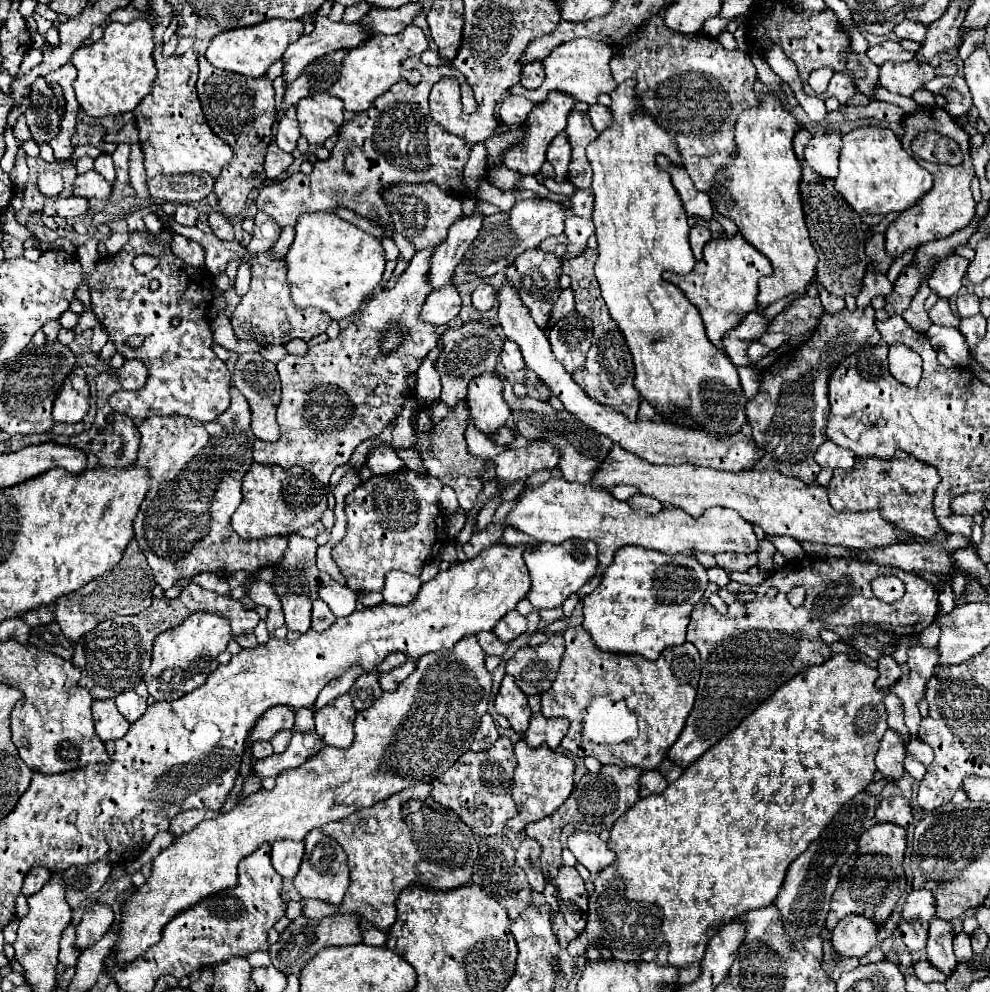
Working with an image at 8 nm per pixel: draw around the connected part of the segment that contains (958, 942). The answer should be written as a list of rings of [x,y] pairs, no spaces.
[[[964,931],[958,933],[958,935],[954,935],[952,945],[954,945],[954,955],[956,955],[956,961],[958,961],[958,963],[962,963],[962,961],[966,961],[966,959],[972,957],[970,937],[968,937]]]

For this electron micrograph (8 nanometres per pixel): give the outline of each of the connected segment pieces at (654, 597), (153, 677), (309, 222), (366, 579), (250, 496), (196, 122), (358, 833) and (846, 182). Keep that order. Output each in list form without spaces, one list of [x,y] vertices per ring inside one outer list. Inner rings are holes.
[[[642,547],[618,549],[610,567],[602,575],[602,583],[584,599],[584,629],[592,635],[602,651],[610,653],[638,653],[646,659],[656,659],[666,647],[682,645],[686,641],[686,627],[692,607],[702,599],[708,587],[706,569],[694,555],[666,555]]]
[[[194,613],[178,627],[172,627],[156,637],[152,651],[152,665],[144,675],[148,693],[156,701],[174,701],[184,693],[200,687],[208,675],[218,667],[218,655],[228,647],[228,641],[234,639],[230,621],[214,613]]]
[[[304,213],[302,217],[298,217],[296,239],[286,253],[286,263],[288,263],[288,283],[292,289],[290,293],[292,301],[298,307],[308,307],[308,305],[320,307],[332,319],[340,321],[356,313],[364,297],[380,283],[386,259],[384,259],[384,249],[374,235],[358,229],[348,221],[342,221],[340,217],[334,217],[334,213]]]
[[[406,469],[402,473],[394,473],[394,477],[382,477],[374,475],[372,479],[364,481],[360,487],[356,487],[352,493],[346,495],[344,511],[348,517],[348,529],[346,537],[334,545],[332,559],[340,567],[342,575],[348,579],[348,587],[354,593],[360,591],[382,591],[384,589],[384,577],[392,569],[406,571],[410,575],[420,575],[424,563],[434,557],[442,549],[442,535],[446,541],[446,523],[444,513],[438,507],[438,493],[442,489],[442,483],[436,477],[420,477],[418,473]]]
[[[252,463],[250,471],[242,477],[242,495],[244,495],[244,501],[236,509],[236,513],[232,515],[232,529],[242,539],[262,539],[262,537],[270,537],[270,535],[286,537],[292,531],[298,531],[302,527],[308,527],[308,525],[316,523],[322,517],[322,513],[326,511],[326,507],[328,507],[326,485],[318,485],[314,481],[314,477],[310,477],[310,473],[306,473],[302,467],[278,469],[276,465]]]
[[[154,45],[154,61],[158,69],[158,81],[154,83],[154,93],[134,109],[136,117],[136,127],[140,131],[140,147],[144,151],[144,165],[146,165],[146,175],[152,179],[154,175],[176,175],[176,173],[192,173],[192,171],[206,171],[212,177],[218,177],[222,167],[230,163],[232,149],[212,133],[208,127],[208,121],[200,109],[198,93],[196,93],[196,79],[198,79],[198,51],[190,49],[184,55],[170,55],[166,57],[162,53],[162,45]]]
[[[422,783],[416,787],[404,789],[400,793],[394,793],[394,797],[388,797],[380,805],[358,809],[356,813],[352,813],[350,817],[342,821],[334,821],[320,827],[320,831],[326,831],[326,835],[338,841],[338,845],[344,849],[348,857],[348,867],[350,867],[350,887],[340,907],[326,905],[324,901],[302,899],[300,901],[302,915],[310,919],[324,919],[332,913],[346,911],[346,913],[358,913],[360,917],[374,923],[374,927],[378,929],[390,929],[390,925],[396,921],[396,899],[400,891],[406,889],[408,885],[422,885],[422,887],[432,887],[440,891],[466,885],[472,877],[472,865],[478,859],[478,843],[474,843],[474,837],[466,837],[472,833],[460,823],[460,817],[456,817],[456,813],[452,813],[450,809],[442,809],[442,805],[432,801],[430,791],[432,791],[432,785]]]
[[[858,127],[842,137],[840,171],[834,187],[858,215],[888,215],[914,205],[930,191],[932,177],[900,145],[890,129]]]

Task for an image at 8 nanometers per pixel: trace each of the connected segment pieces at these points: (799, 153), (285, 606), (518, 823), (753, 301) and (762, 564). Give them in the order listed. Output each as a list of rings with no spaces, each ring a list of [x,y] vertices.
[[[798,131],[794,135],[794,151],[796,151],[796,157],[802,161],[804,159],[804,147],[806,143],[812,139],[812,133],[810,131]]]
[[[286,593],[282,597],[282,611],[286,617],[288,631],[306,633],[310,629],[310,605],[312,605],[312,601],[302,595]]]
[[[520,739],[514,745],[514,753],[516,753],[518,765],[514,769],[512,797],[514,797],[520,811],[514,819],[508,821],[506,827],[512,833],[520,833],[520,831],[524,831],[524,827],[528,823],[540,821],[540,819],[548,817],[550,813],[554,813],[570,797],[572,787],[574,787],[574,761],[562,753],[546,749],[544,745],[538,749],[532,749],[526,745],[524,739]]]
[[[738,233],[732,239],[714,237],[704,247],[704,257],[688,275],[670,273],[670,283],[676,285],[688,301],[700,311],[700,317],[706,327],[706,335],[712,345],[724,349],[722,337],[732,331],[740,321],[758,307],[758,279],[770,275],[772,265],[762,257],[752,245],[746,245],[746,239]]]
[[[768,540],[759,541],[758,554],[758,564],[757,567],[759,572],[772,572],[773,570],[773,557],[776,553],[776,548],[772,542]]]

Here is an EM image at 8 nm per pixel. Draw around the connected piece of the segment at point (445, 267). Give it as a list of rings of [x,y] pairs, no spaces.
[[[474,209],[470,215],[464,213],[450,227],[446,241],[436,247],[436,253],[434,253],[432,263],[430,263],[428,281],[430,281],[432,289],[438,289],[438,287],[450,283],[454,267],[458,265],[458,261],[462,261],[464,253],[468,251],[468,247],[476,239],[476,235],[482,227],[482,221],[484,221],[482,213],[478,209]]]

